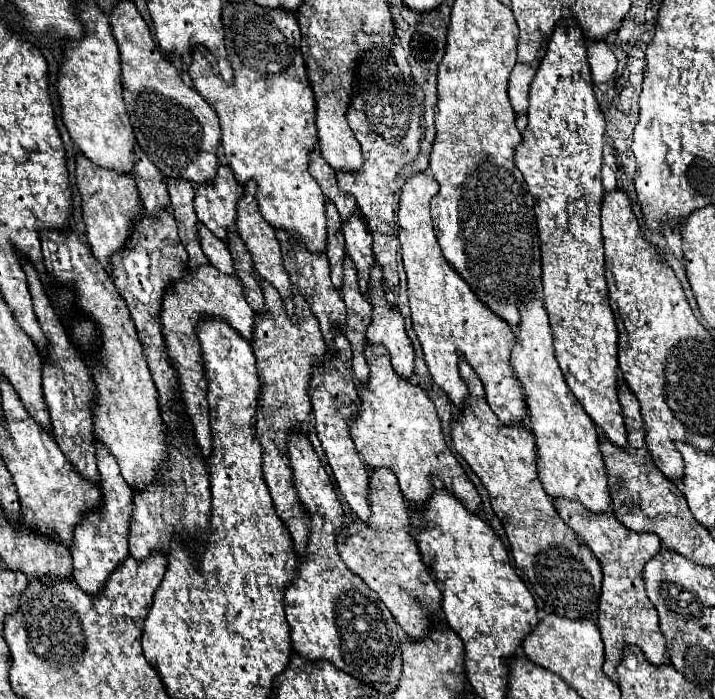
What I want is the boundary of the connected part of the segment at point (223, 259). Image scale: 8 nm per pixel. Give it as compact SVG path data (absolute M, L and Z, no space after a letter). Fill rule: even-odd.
M198 223L198 233L200 233L200 247L204 251L204 255L208 257L210 265L214 265L216 269L220 269L222 273L234 275L234 265L232 265L232 257L228 253L228 247L224 241L220 241L218 237L214 237L202 223Z

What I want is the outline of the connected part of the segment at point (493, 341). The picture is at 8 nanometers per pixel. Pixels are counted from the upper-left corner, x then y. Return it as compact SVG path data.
M414 173L406 177L406 183L400 193L396 223L398 223L398 241L404 271L408 277L408 301L412 311L412 325L416 337L424 351L426 367L434 383L446 391L450 401L456 407L462 407L466 401L466 383L458 375L460 355L472 365L478 373L490 409L498 415L502 423L524 423L526 403L520 383L516 381L510 367L510 351L514 345L514 333L502 317L486 309L478 301L476 293L458 277L456 269L442 257L440 245L434 235L430 219L430 199L438 193L438 181L426 173Z

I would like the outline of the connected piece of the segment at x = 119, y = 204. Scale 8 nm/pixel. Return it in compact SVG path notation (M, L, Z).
M76 153L76 173L78 173L76 185L82 197L82 219L86 223L88 243L92 247L94 257L106 267L106 271L110 271L110 255L124 247L134 217L144 211L138 199L134 179L128 173L102 169L82 153Z

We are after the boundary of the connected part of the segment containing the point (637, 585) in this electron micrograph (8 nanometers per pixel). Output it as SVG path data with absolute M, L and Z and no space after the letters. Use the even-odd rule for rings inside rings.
M554 499L554 507L560 517L586 541L596 559L602 565L602 591L598 601L598 627L604 641L604 671L614 679L614 671L620 663L622 649L626 645L638 645L648 661L654 665L666 663L666 641L658 627L658 613L646 597L642 569L646 561L660 551L660 537L654 533L634 533L626 529L614 513L590 513L578 501Z

